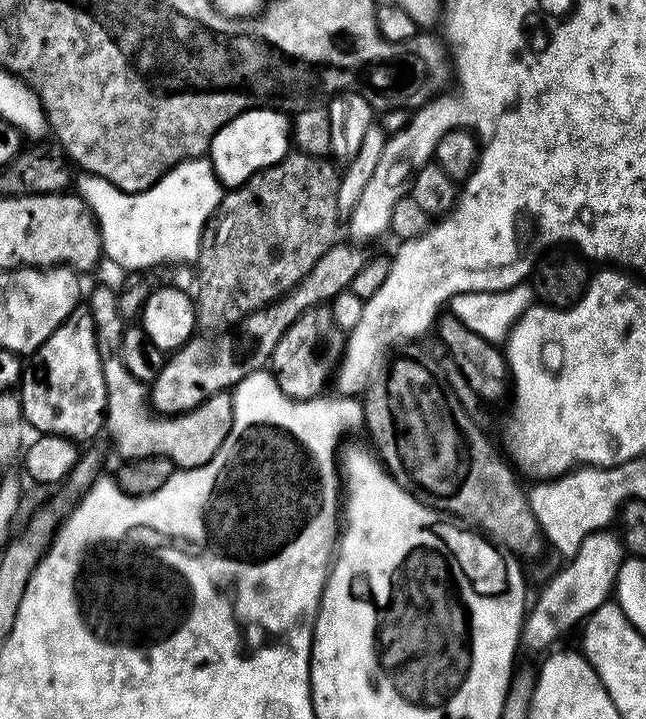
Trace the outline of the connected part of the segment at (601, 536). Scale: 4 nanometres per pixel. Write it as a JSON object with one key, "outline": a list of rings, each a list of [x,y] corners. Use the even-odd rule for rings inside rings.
{"outline":[[[615,531],[590,533],[575,556],[543,581],[544,589],[537,594],[533,604],[531,601],[524,617],[524,629],[520,631],[523,647],[528,647],[532,652],[541,651],[540,653],[551,649],[551,644],[563,632],[570,631],[572,624],[579,625],[594,610],[598,610],[598,606],[609,603],[616,587],[616,575],[625,559],[626,549]]]}

